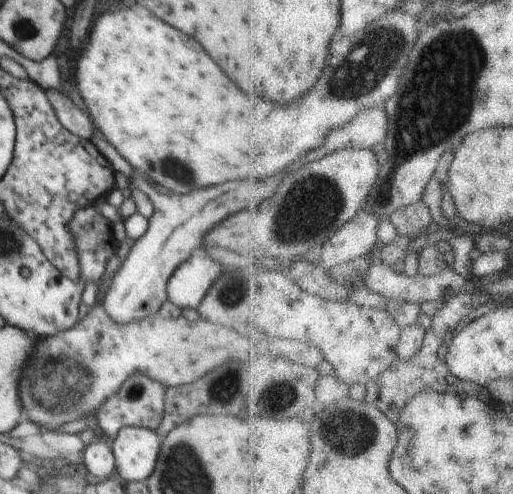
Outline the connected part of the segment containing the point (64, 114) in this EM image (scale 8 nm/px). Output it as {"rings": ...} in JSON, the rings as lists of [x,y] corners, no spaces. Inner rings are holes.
{"rings":[[[52,87],[45,92],[48,103],[54,108],[54,113],[56,113],[56,117],[64,129],[82,137],[82,139],[90,139],[92,129],[90,129],[90,121],[88,121],[88,115],[84,113],[84,110],[78,109],[78,106],[60,89]]]}

